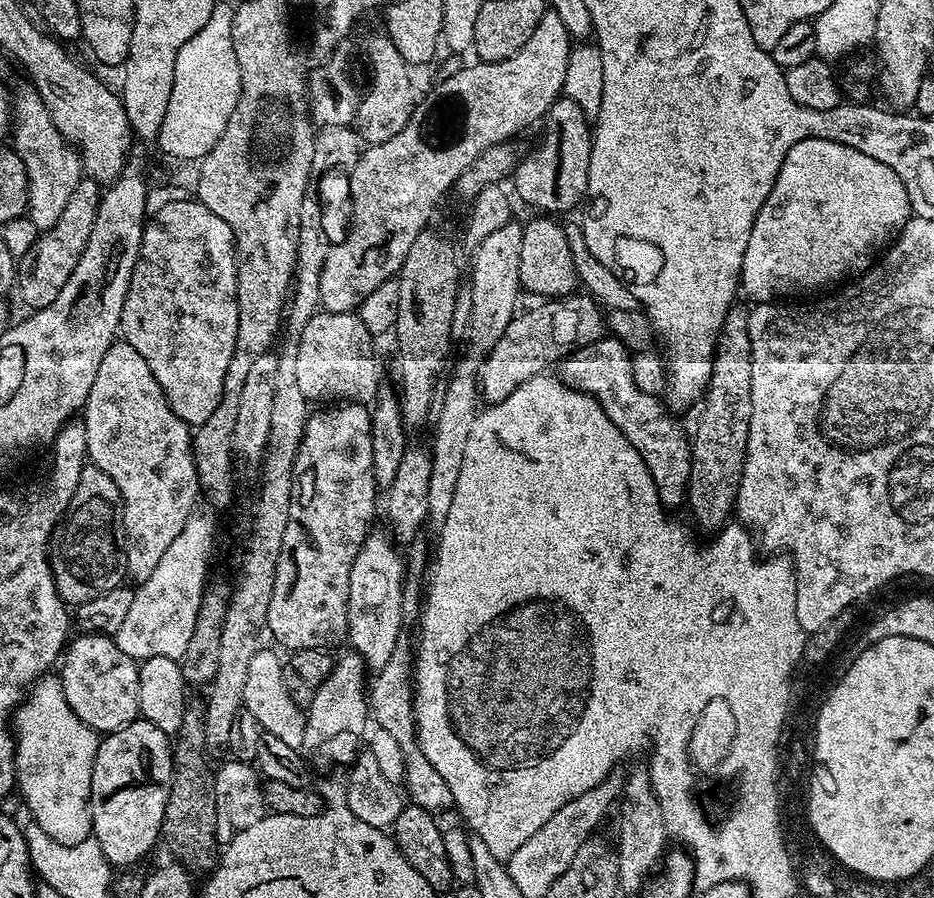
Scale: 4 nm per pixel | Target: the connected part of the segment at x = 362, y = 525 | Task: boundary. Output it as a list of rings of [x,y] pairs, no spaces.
[[[340,402],[335,406],[324,406],[321,412],[313,411],[309,415],[304,427],[304,437],[300,442],[300,449],[296,455],[296,468],[294,483],[292,485],[292,497],[288,507],[288,521],[282,534],[280,543],[280,553],[276,563],[276,573],[274,574],[274,590],[270,594],[270,606],[268,607],[267,631],[272,632],[272,636],[287,650],[310,650],[311,648],[323,648],[325,650],[335,649],[335,644],[344,644],[347,634],[347,599],[350,598],[350,572],[354,560],[358,557],[358,552],[367,539],[370,529],[373,527],[372,515],[376,512],[376,492],[378,485],[372,473],[372,447],[370,446],[370,426],[372,417],[369,409],[363,403]]]

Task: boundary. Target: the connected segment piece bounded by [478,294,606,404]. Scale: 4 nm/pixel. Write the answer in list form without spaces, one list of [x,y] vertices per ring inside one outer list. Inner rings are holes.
[[[573,294],[559,299],[545,299],[529,312],[513,316],[510,326],[502,330],[502,338],[494,342],[484,363],[480,365],[478,392],[488,404],[500,404],[522,382],[547,373],[565,356],[595,344],[606,332],[606,316],[601,305],[588,294]]]

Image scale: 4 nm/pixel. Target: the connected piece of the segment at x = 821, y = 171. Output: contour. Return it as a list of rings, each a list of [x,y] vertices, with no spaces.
[[[810,136],[795,144],[790,150],[790,154],[786,154],[786,158],[782,162],[782,170],[778,170],[774,190],[770,190],[770,198],[766,198],[766,202],[762,202],[762,210],[758,210],[758,218],[754,218],[754,230],[750,230],[750,242],[746,242],[746,254],[742,258],[742,270],[740,271],[743,295],[745,292],[750,298],[749,301],[752,302],[776,302],[781,298],[792,298],[788,296],[794,295],[795,292],[812,292],[815,288],[829,287],[828,289],[831,289],[833,286],[843,285],[872,267],[877,257],[900,235],[911,212],[912,207],[908,201],[906,190],[902,186],[898,174],[894,174],[894,170],[890,170],[890,166],[882,166],[882,162],[878,162],[866,154],[858,154],[858,150],[854,150],[850,146],[842,146],[838,142]]]

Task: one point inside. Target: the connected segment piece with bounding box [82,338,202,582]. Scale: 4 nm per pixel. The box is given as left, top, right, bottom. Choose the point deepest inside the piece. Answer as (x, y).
(132, 435)

